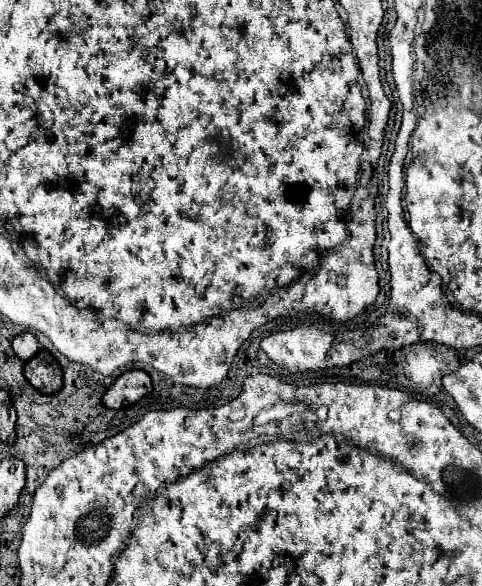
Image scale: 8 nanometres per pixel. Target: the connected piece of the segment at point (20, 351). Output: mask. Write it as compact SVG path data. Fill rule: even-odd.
M24 332L24 334L18 334L12 340L12 350L16 352L18 358L30 360L40 350L40 342L38 342L38 338L32 332Z

